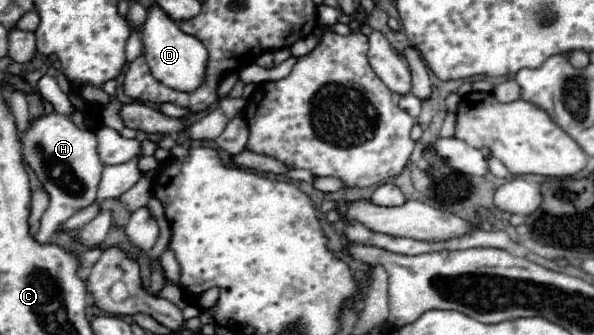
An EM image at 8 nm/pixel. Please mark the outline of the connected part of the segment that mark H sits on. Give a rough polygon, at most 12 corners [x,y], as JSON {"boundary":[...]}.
{"boundary":[[53,111],[21,133],[23,161],[51,203],[35,241],[95,201],[93,131]]}

